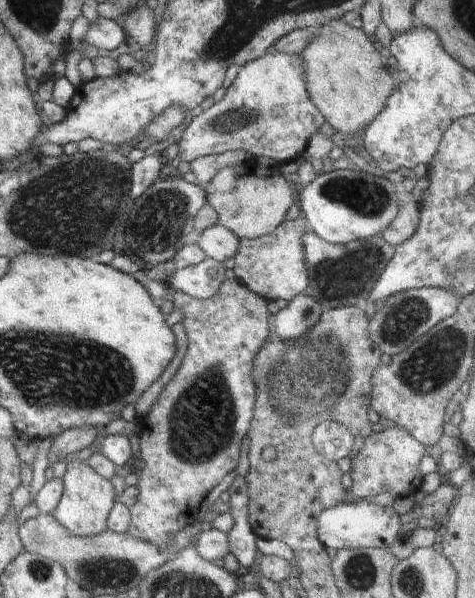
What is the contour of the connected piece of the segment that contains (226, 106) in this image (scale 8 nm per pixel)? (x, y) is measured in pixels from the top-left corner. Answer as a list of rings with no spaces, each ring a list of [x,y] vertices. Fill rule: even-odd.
[[[273,46],[261,58],[241,66],[235,81],[223,95],[223,100],[215,103],[205,112],[196,112],[188,119],[188,127],[184,130],[183,138],[178,143],[178,155],[181,156],[181,160],[191,162],[205,155],[242,150],[251,154],[253,158],[256,156],[271,158],[279,166],[304,156],[311,137],[326,121],[311,102],[307,73],[306,62],[301,54],[279,52]]]

